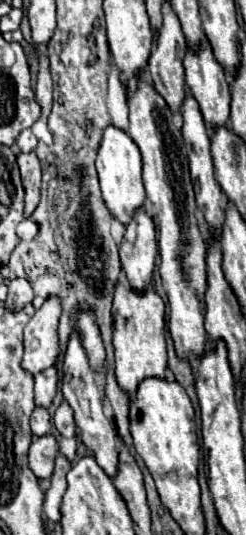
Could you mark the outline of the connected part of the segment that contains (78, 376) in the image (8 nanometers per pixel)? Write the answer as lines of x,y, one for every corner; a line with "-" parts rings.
71,332
69,342
67,342
67,350
63,356
63,396
69,402
69,406
73,408
75,414
75,424
81,432
81,440
85,444
85,448
95,456
97,464
105,470
105,474
109,478
115,478
115,464
119,464
119,436
115,432
115,428
111,426
111,422
105,418
103,414
103,404
101,404
101,390
99,390
99,382
95,372
89,366
87,354
81,346
81,338
77,332

